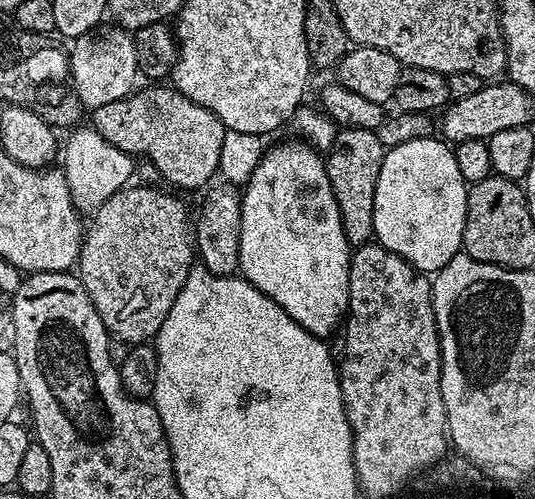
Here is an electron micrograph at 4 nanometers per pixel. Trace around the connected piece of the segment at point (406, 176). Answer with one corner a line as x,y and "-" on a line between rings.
432,136
397,144
384,153
381,176
377,176
377,196
373,196
374,241
401,256
415,270
438,272
463,249
468,189
468,182
457,169
454,149
446,141

